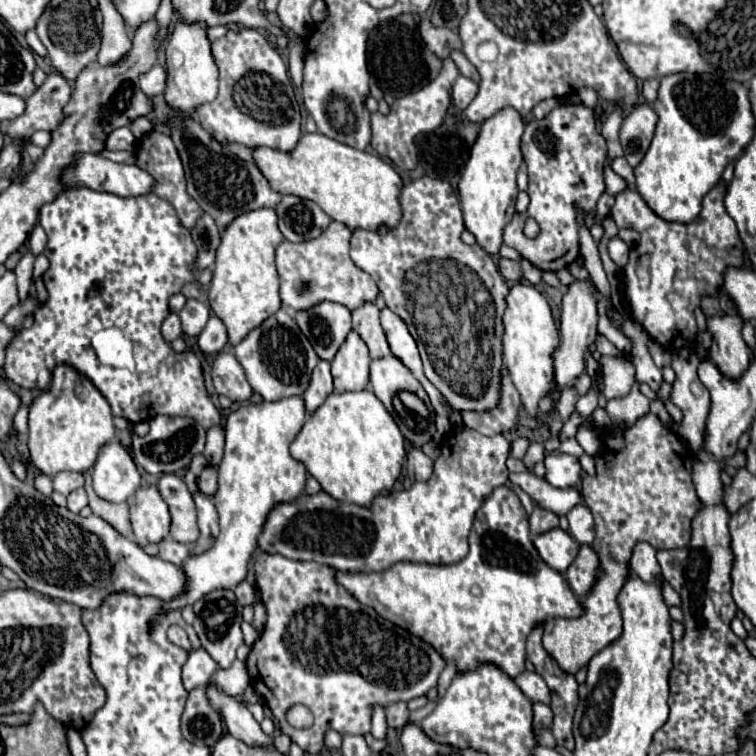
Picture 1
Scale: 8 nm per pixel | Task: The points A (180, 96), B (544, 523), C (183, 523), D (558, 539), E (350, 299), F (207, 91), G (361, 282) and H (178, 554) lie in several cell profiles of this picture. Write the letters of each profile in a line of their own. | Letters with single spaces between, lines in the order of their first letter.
A F
B
C
D
E G
H

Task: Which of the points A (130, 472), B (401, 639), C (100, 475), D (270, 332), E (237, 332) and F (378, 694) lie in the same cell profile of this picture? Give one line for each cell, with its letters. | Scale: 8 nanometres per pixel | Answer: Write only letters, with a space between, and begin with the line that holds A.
A C
B F
D
E

